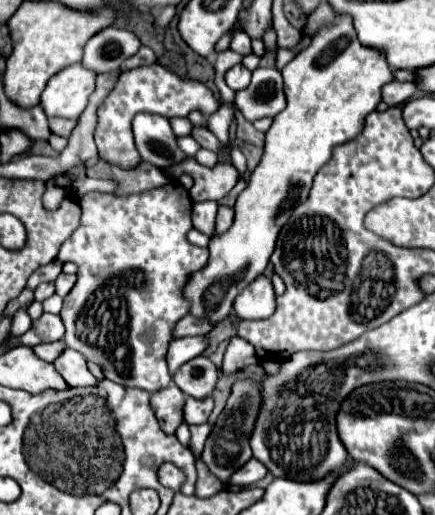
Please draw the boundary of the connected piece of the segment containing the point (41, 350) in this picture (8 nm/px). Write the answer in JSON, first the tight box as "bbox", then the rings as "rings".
{"bbox":[32,340,66,362],"rings":[[[60,340],[60,342],[52,342],[52,344],[38,344],[32,350],[36,352],[38,358],[42,358],[46,362],[54,362],[56,356],[60,356],[60,352],[64,352],[64,346],[66,344]]]}

